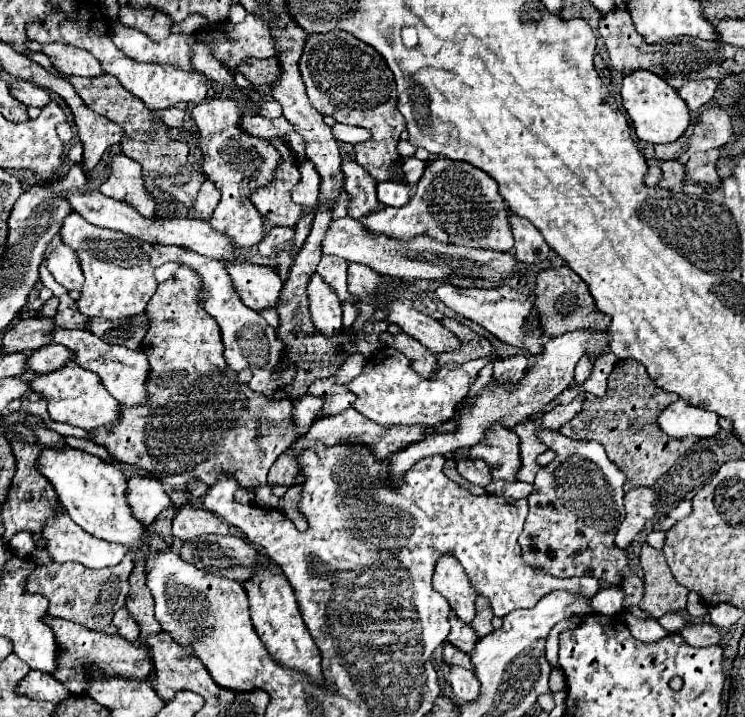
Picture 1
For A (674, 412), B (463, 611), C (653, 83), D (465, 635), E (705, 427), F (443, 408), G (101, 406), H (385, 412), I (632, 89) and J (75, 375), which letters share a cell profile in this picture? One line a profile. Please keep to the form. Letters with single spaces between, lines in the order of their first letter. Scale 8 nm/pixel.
A E
B
C I
D
F H
G J

